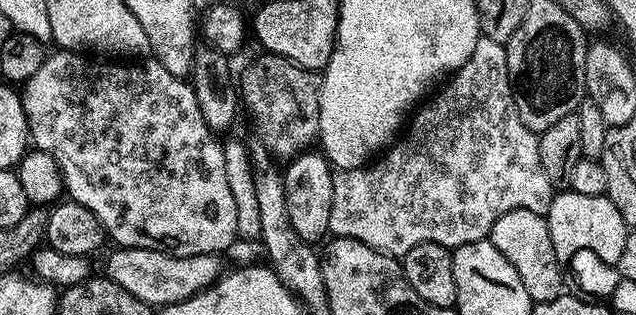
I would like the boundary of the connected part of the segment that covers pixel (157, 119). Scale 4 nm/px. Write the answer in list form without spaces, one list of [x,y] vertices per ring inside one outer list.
[[[62,48],[56,49],[54,52],[48,53],[41,68],[37,68],[37,72],[33,72],[33,76],[29,76],[29,80],[22,83],[21,97],[27,117],[30,141],[33,143],[34,149],[49,152],[49,156],[53,156],[53,160],[57,160],[63,176],[66,197],[70,201],[89,208],[103,226],[104,235],[110,241],[112,238],[115,241],[112,243],[116,247],[149,248],[177,256],[219,254],[224,252],[223,250],[229,249],[235,240],[237,241],[238,230],[236,201],[233,200],[228,177],[225,176],[226,152],[224,143],[215,139],[218,138],[216,131],[209,128],[209,124],[205,122],[205,116],[201,114],[201,104],[195,95],[194,85],[190,81],[173,76],[173,72],[168,72],[165,64],[158,62],[154,56],[148,57],[146,60],[135,60],[128,64],[123,60],[96,60],[86,53]]]

